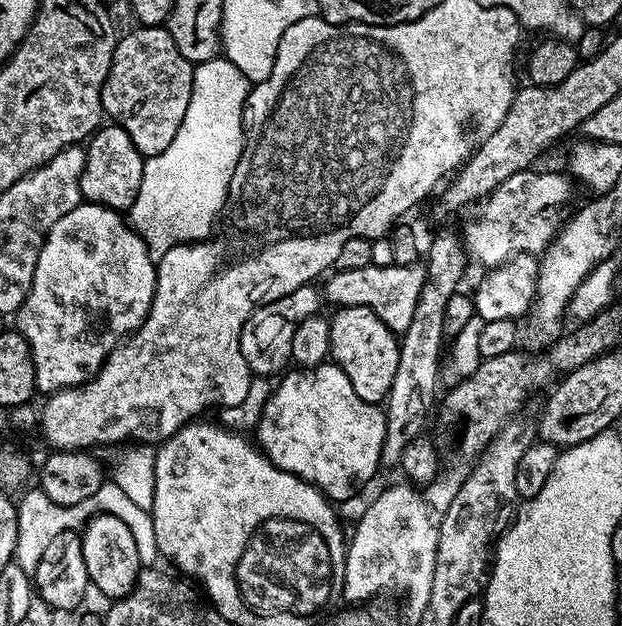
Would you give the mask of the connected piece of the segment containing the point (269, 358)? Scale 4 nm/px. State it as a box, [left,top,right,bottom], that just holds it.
[241,286,323,377]

